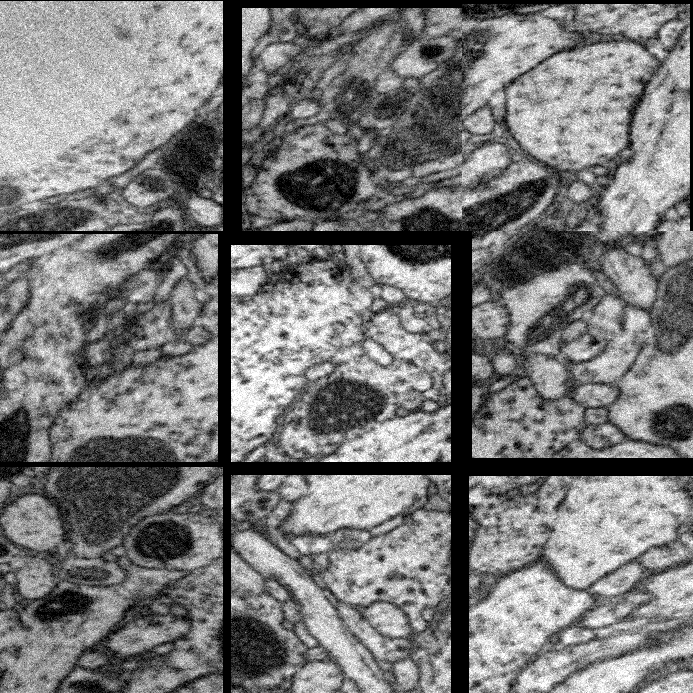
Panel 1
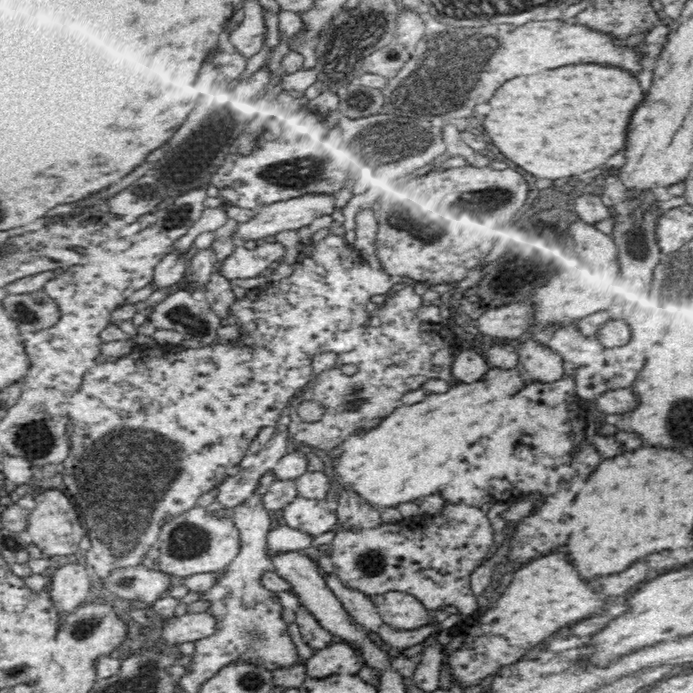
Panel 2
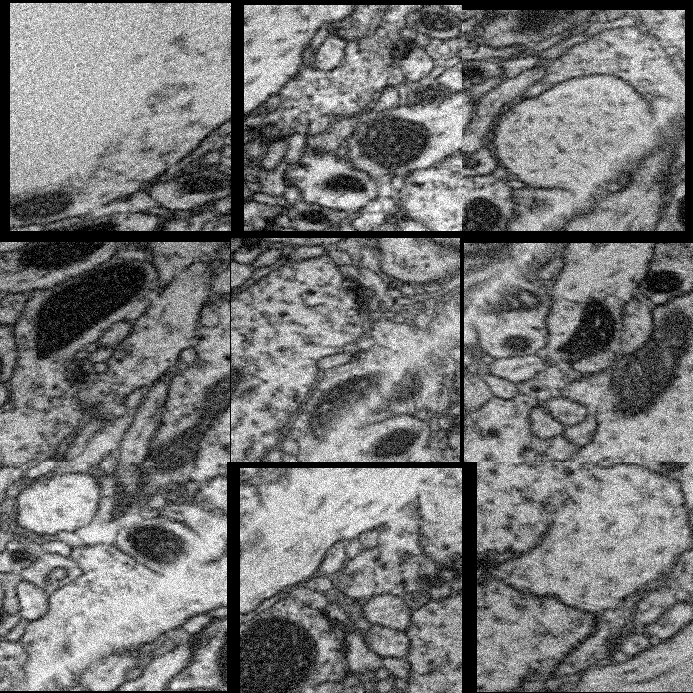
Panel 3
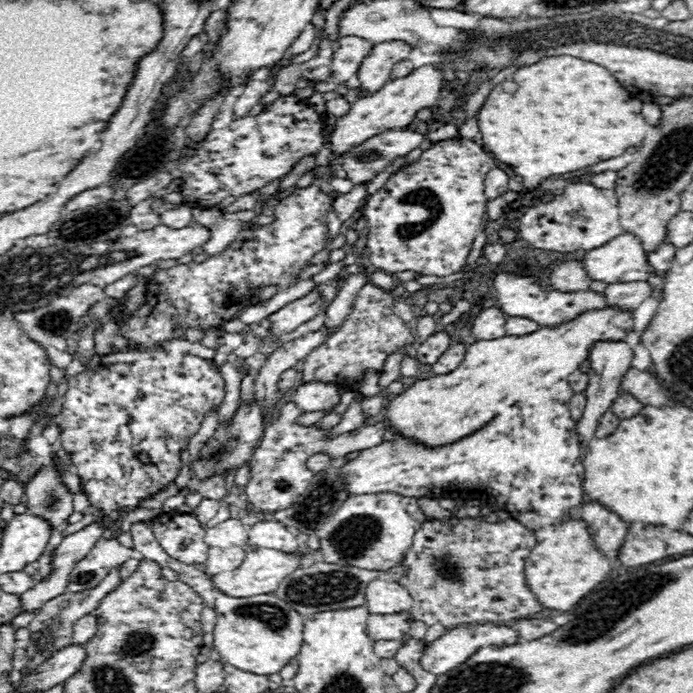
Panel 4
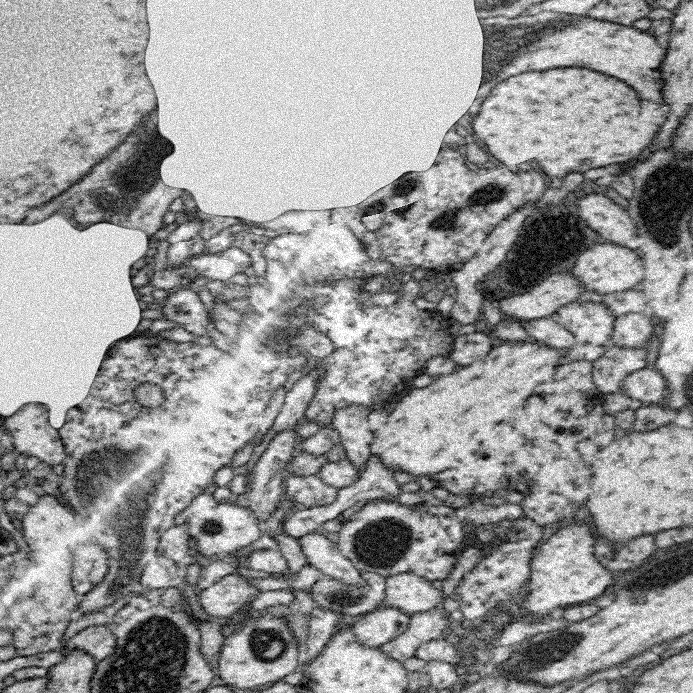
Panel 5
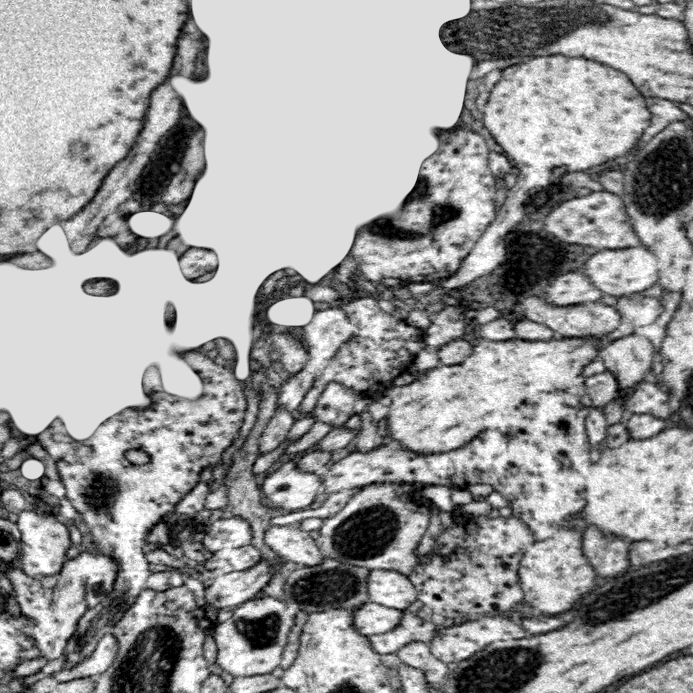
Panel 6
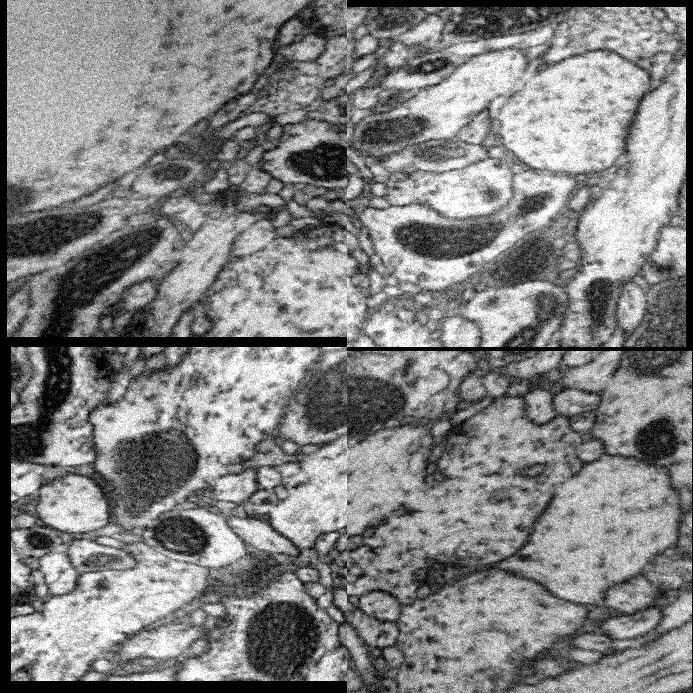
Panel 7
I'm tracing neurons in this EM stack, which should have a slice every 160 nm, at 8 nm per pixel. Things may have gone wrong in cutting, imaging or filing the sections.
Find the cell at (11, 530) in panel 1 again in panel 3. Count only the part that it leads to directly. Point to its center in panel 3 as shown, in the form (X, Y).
(62, 504)

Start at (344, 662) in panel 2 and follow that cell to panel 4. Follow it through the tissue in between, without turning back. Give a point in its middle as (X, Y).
(391, 626)

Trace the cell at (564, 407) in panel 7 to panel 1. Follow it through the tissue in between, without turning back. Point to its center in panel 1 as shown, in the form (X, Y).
(593, 395)

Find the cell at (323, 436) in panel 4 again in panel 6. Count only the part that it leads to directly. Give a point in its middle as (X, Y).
(287, 486)

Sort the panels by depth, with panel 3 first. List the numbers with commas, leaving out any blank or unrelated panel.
3, 7, 1, 2, 5, 6, 4

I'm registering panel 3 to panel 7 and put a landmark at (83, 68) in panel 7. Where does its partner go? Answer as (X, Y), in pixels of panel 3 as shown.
(77, 83)

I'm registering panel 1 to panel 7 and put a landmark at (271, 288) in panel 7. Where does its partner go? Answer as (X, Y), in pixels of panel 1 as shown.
(261, 328)

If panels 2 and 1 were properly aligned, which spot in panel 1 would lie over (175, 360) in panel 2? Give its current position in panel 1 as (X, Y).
(157, 363)

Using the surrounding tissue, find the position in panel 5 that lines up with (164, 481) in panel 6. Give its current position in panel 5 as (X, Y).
(179, 464)

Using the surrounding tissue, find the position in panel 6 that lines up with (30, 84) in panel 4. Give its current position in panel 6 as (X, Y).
(43, 70)

